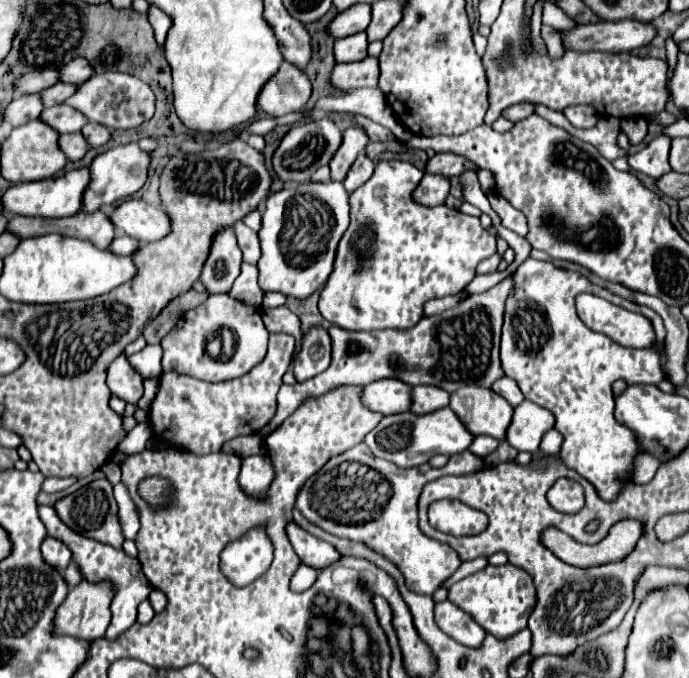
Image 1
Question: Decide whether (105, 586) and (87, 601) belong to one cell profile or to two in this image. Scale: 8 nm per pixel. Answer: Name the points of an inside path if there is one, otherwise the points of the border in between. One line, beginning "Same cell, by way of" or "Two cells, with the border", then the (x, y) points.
Same cell, by way of (98, 597)

